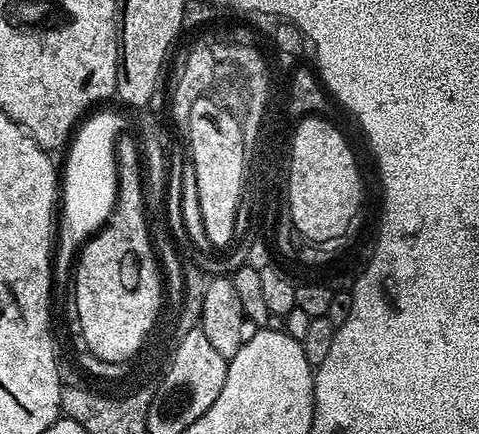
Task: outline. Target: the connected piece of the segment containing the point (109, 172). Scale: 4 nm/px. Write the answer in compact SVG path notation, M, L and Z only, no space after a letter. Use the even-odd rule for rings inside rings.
M97 112L87 115L77 125L68 144L70 153L66 156L66 172L64 168L60 176L60 219L56 224L56 247L52 252L52 280L55 285L71 283L72 269L75 267L78 253L82 251L83 244L106 225L118 197L116 145L123 131L122 120L114 112Z

